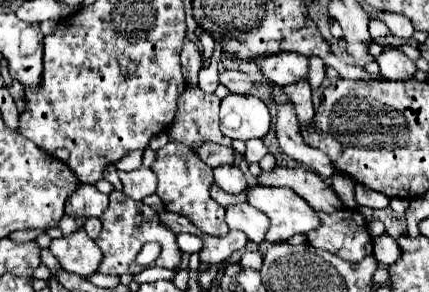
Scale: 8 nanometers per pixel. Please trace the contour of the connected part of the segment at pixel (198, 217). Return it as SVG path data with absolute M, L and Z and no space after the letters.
M169 141L165 147L161 147L157 151L151 171L157 177L157 195L161 197L167 211L175 211L175 213L187 217L207 235L223 237L229 233L229 227L223 219L225 209L221 205L217 205L209 195L209 189L213 185L213 169L207 167L193 149L189 149L181 143Z

